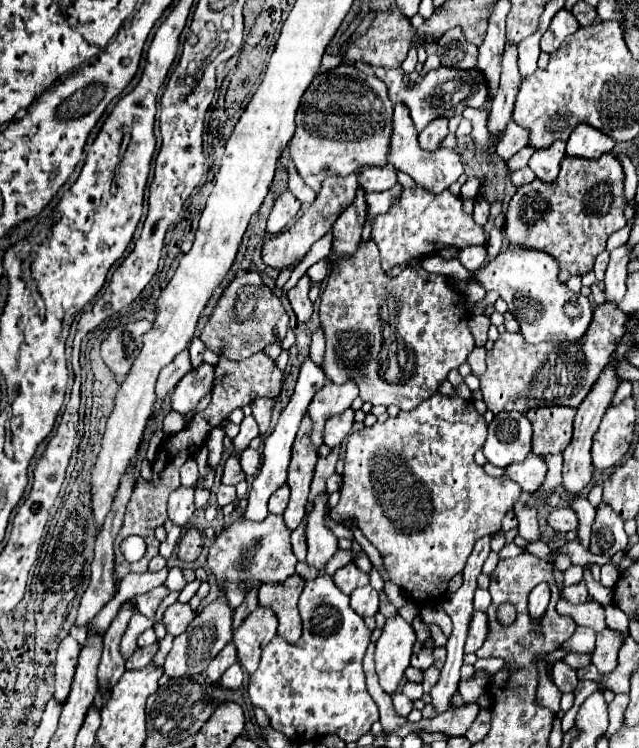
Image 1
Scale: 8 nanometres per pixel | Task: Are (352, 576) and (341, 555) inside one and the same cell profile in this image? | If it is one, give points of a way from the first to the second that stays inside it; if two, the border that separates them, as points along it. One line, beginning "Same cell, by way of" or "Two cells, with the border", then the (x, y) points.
Two cells, with the border (332, 576), (339, 569), (341, 569), (341, 567), (345, 567), (345, 565), (348, 565), (353, 561)

